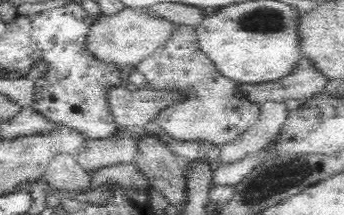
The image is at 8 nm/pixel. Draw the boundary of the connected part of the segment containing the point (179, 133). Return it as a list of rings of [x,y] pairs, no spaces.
[[[181,25],[180,29],[174,34],[174,37],[160,49],[157,49],[151,56],[148,56],[136,65],[136,70],[149,82],[153,89],[181,90],[188,94],[187,100],[180,102],[174,107],[165,109],[155,117],[154,121],[157,123],[157,126],[163,132],[166,132],[169,138],[173,137],[182,141],[201,139],[220,145],[223,142],[227,142],[227,140],[237,138],[251,122],[257,120],[259,105],[251,105],[251,103],[239,99],[237,93],[235,93],[235,87],[238,85],[232,83],[231,80],[223,79],[223,76],[216,72],[211,61],[207,59],[203,52],[199,51],[199,47],[195,42],[194,27]]]

